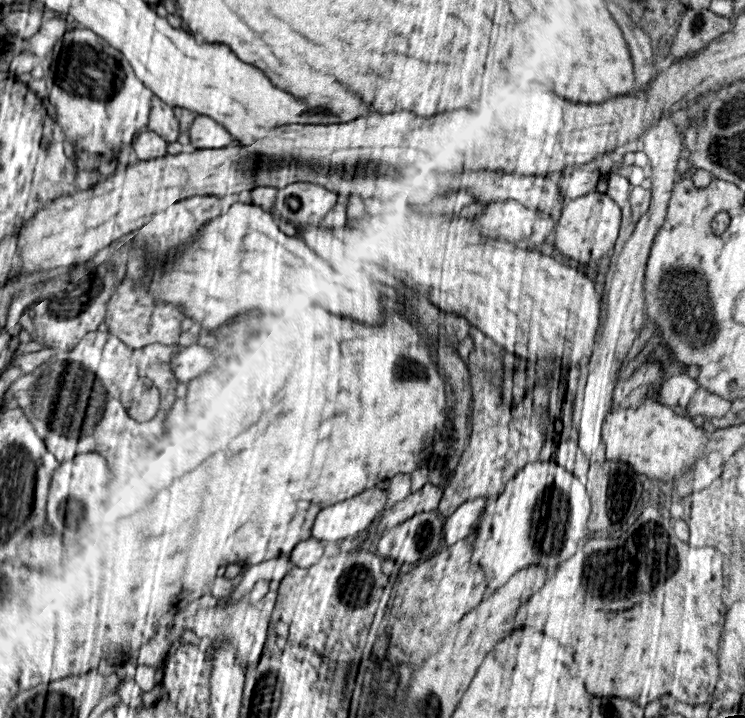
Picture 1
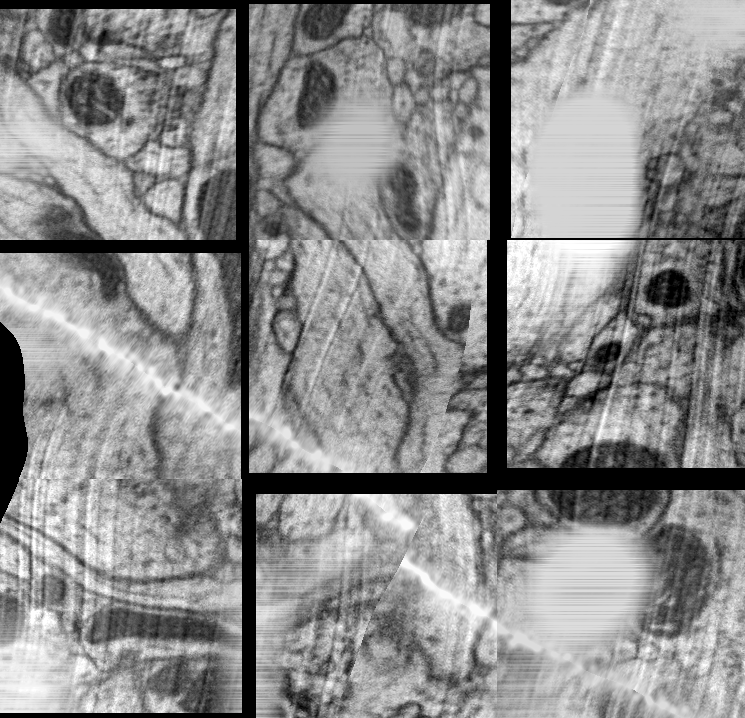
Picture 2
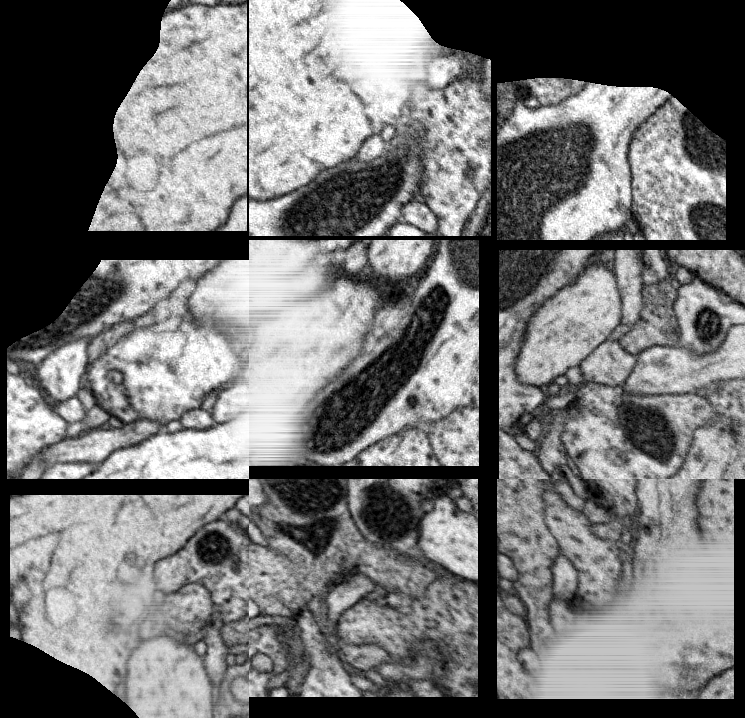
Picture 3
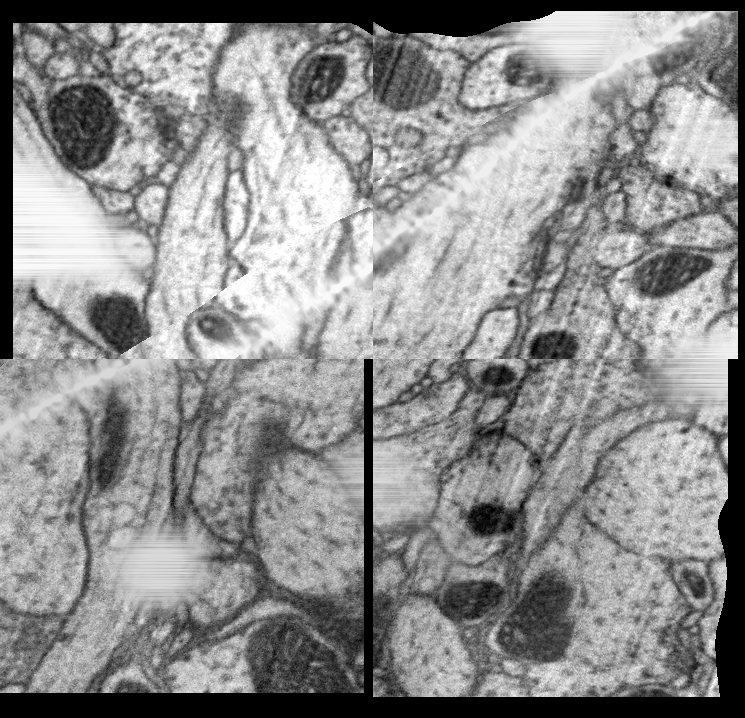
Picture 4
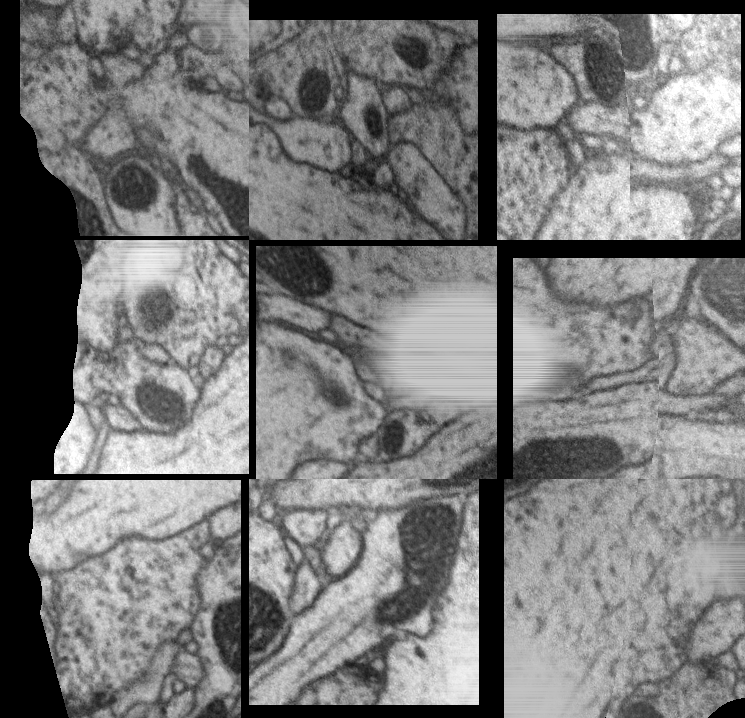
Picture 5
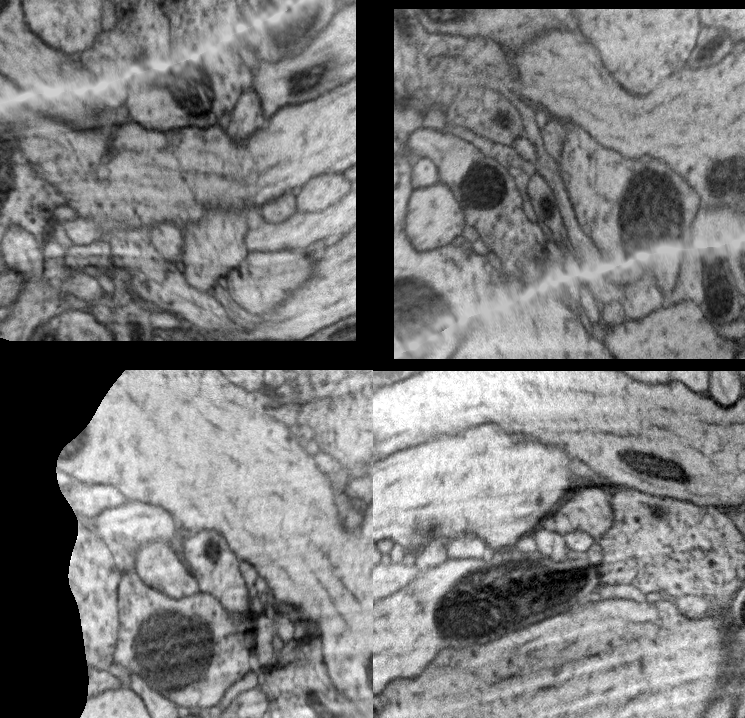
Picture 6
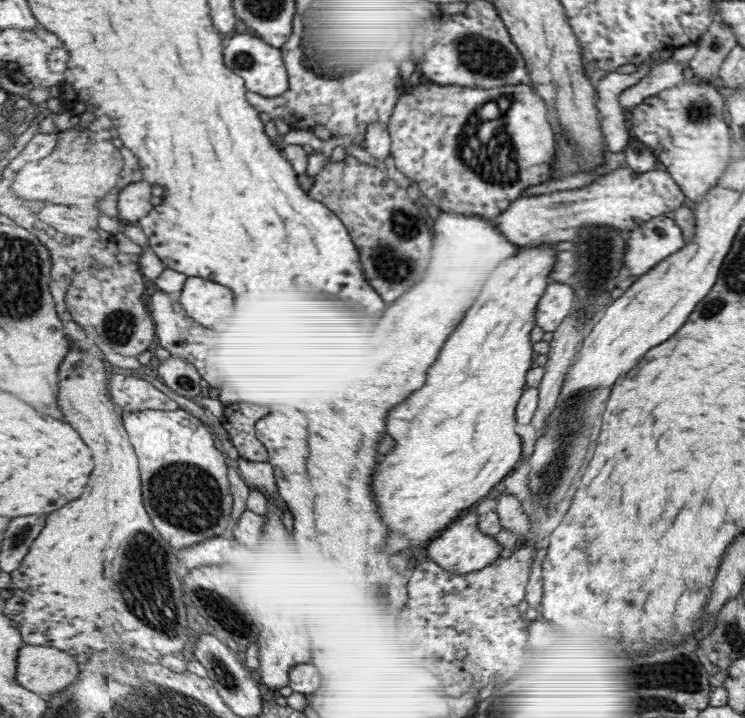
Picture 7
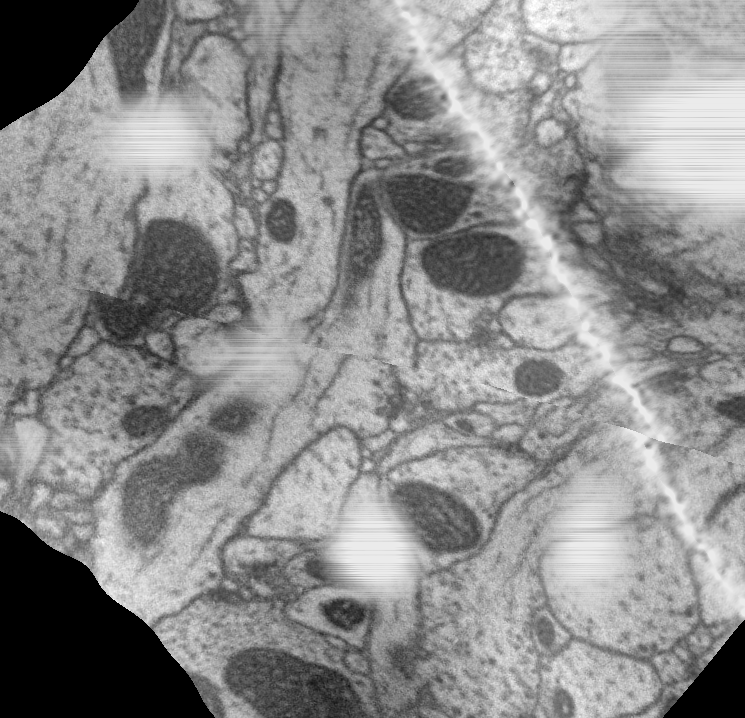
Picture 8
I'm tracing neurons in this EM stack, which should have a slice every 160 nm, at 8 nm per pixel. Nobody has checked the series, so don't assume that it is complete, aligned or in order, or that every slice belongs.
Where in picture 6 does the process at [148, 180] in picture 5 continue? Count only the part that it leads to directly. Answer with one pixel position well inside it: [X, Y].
[218, 575]

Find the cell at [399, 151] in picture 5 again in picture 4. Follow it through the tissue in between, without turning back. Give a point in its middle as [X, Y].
[437, 400]

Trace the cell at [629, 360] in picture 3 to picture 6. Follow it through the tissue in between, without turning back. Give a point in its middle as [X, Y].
[638, 303]

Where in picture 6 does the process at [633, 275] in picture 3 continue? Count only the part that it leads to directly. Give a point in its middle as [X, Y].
[725, 384]

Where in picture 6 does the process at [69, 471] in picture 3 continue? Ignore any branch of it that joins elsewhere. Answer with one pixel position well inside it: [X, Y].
[165, 242]

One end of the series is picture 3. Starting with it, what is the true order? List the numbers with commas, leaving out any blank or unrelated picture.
3, 8, 6, 7, 2, 1, 4, 5

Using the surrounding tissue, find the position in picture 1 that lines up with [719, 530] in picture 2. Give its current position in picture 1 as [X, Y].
[579, 617]

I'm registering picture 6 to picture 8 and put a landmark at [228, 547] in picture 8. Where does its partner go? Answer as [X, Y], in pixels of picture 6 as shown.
[718, 401]

